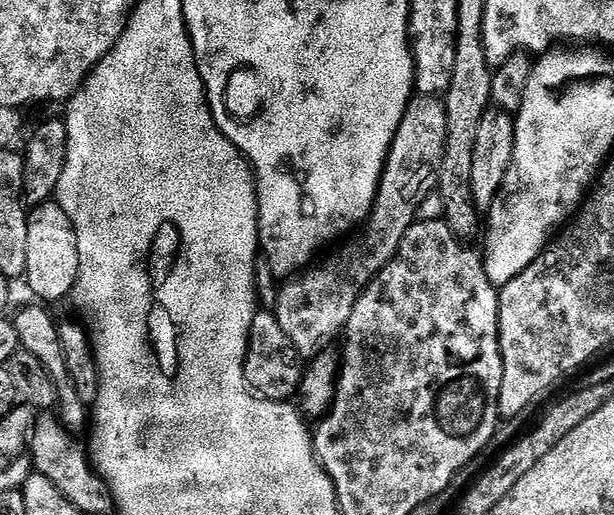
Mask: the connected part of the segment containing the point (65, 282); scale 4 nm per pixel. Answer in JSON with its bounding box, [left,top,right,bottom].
[23,202,79,300]

